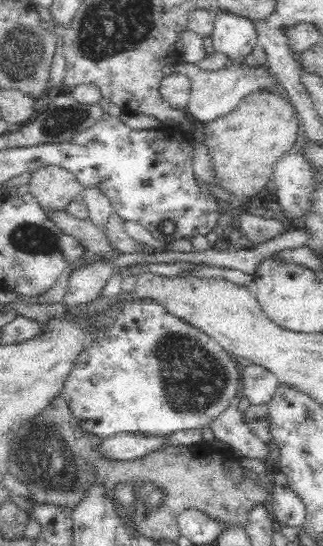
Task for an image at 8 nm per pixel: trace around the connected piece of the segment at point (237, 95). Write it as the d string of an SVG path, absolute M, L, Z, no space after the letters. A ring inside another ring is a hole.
M180 60L175 65L176 72L185 73L191 82L191 93L188 103L185 105L185 112L197 120L200 124L214 121L223 115L228 115L230 111L236 109L239 101L259 90L276 90L270 72L254 71L253 69L243 69L240 65L231 65L230 67L218 70L204 70L196 64L186 63Z

